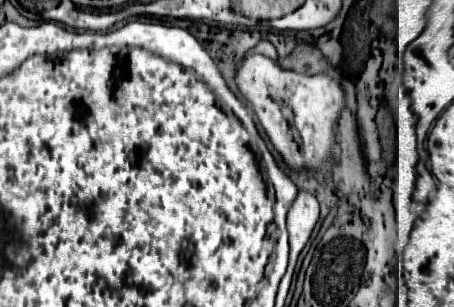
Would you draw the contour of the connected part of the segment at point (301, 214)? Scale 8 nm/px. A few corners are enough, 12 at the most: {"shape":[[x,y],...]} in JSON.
{"shape":[[301,190],[287,214],[291,254],[281,286],[291,284],[297,256],[317,220],[319,202]]}

